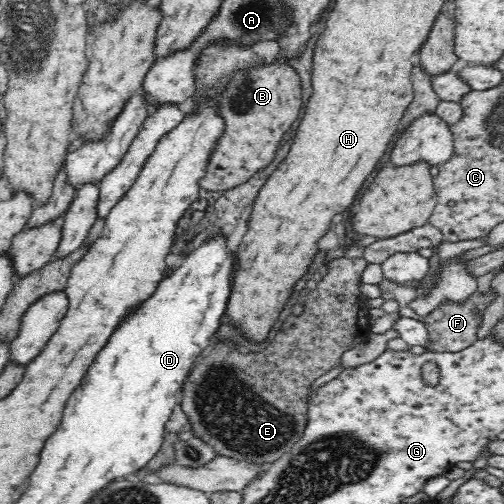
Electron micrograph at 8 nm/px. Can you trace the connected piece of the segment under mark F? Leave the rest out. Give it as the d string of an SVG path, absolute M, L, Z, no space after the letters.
M490 288L490 291L480 292L474 289L470 296L463 301L442 299L428 314L422 318L427 328L426 351L435 353L457 353L467 346L472 346L478 338L478 328L484 320L484 314L488 306L492 306L498 298L498 292Z

